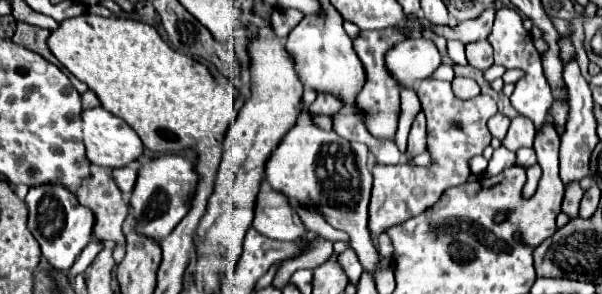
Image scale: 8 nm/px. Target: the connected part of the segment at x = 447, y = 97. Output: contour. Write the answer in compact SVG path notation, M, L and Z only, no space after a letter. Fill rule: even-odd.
M434 78L420 82L416 94L420 98L422 110L428 120L428 152L434 158L434 164L426 168L408 166L408 164L402 164L402 166L376 164L376 168L372 168L374 186L372 186L370 212L368 212L370 214L368 230L376 250L378 250L380 234L428 210L432 204L440 200L444 190L464 184L470 176L468 160L476 154L482 154L482 150L490 146L490 140L492 140L492 134L486 122L490 116L498 112L498 108L490 96L480 94L472 100L458 100L450 90L450 82L434 80Z

